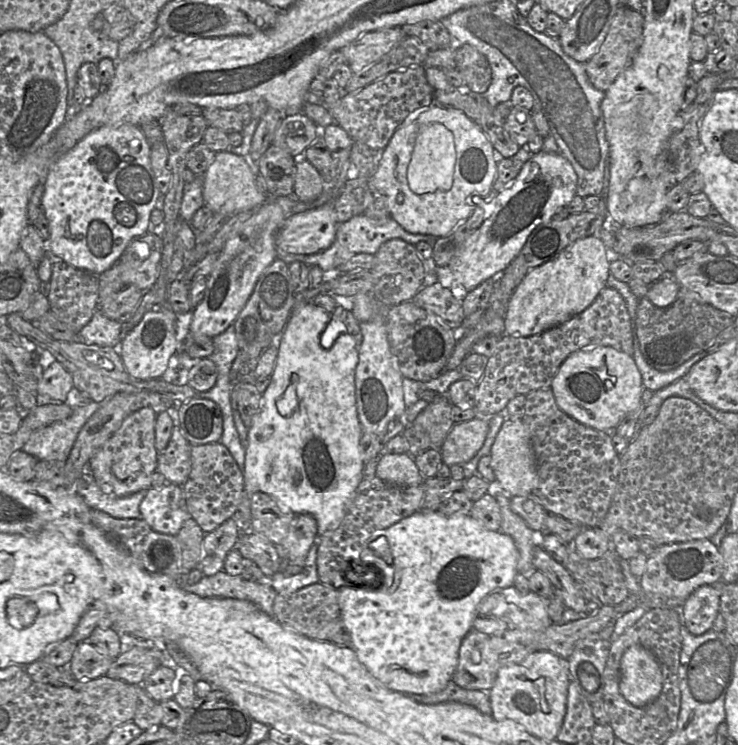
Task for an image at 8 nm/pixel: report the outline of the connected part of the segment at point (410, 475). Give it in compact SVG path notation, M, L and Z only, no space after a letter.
M408 453L385 454L377 463L376 476L381 480L399 486L418 486L424 482L423 475Z

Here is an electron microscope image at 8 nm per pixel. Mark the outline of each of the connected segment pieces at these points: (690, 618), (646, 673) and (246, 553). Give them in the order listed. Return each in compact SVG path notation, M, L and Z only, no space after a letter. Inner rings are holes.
M717 583L696 589L681 607L683 626L693 635L699 636L711 630L719 604L722 586Z
M640 645L630 646L621 659L620 692L631 705L641 708L661 693L662 676L654 655Z
M240 535L234 548L244 559L255 562L266 577L272 577L280 568L281 558L276 546L263 535Z

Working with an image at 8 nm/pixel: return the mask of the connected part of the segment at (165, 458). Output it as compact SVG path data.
M174 425L166 448L158 453L157 471L164 475L167 483L183 486L191 471L191 444Z

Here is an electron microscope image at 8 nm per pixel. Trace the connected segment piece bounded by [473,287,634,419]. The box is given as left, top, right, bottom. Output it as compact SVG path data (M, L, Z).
M605 287L594 302L580 314L565 323L555 326L540 334L522 337L504 334L500 337L492 356L487 359L482 379L477 383L476 403L473 410L476 418L489 419L491 416L504 413L508 402L517 395L544 388L550 388L561 364L572 353L587 347L608 346L633 357L634 323L629 315L627 305L621 294L610 287Z

